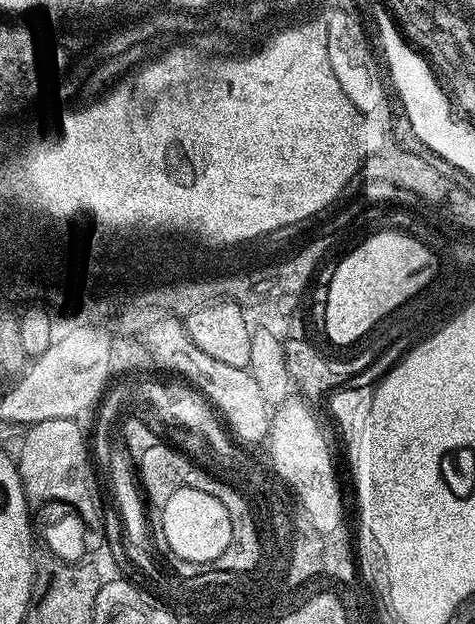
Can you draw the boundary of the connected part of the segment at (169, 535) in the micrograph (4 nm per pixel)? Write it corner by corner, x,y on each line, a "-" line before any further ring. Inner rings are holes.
178,488
161,505
162,540
171,548
171,553
184,558
187,566
205,564
213,560
221,561
228,550
228,542
232,542
232,518
228,518
228,510
212,494
204,494
204,490

